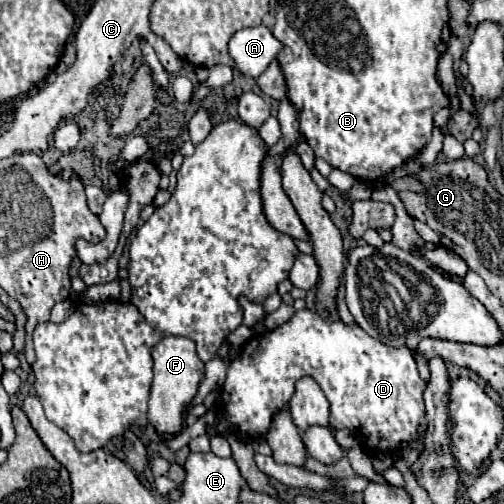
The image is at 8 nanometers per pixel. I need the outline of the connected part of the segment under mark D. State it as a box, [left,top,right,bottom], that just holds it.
[221,310,427,458]

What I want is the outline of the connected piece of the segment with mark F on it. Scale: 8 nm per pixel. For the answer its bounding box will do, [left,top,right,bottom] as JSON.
[149,336,205,436]

